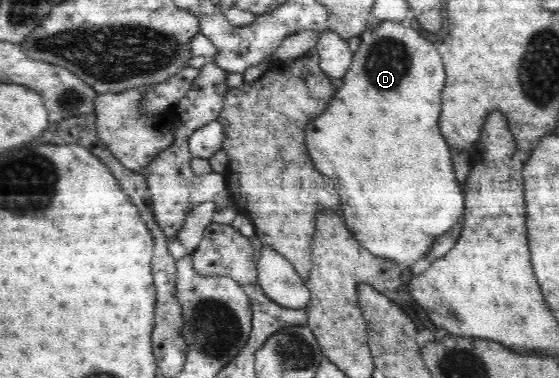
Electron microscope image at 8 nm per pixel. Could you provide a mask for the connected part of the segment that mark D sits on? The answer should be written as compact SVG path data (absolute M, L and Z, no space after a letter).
M388 20L388 22L378 22L378 24L373 31L365 29L360 35L361 43L354 53L352 64L347 73L341 78L344 80L344 84L334 94L334 100L328 106L328 110L306 126L306 146L308 146L310 158L316 166L316 170L320 170L324 176L328 176L332 180L338 180L336 188L338 188L338 194L340 194L340 200L342 200L342 217L348 226L348 230L356 237L356 240L359 240L360 245L374 256L388 258L405 268L412 266L414 262L424 260L436 240L458 222L458 218L464 212L464 196L460 192L460 186L456 182L454 168L452 168L454 153L451 148L446 146L446 142L440 134L440 126L438 126L440 112L442 112L442 88L444 88L445 68L440 54L436 52L432 42L424 39L408 23Z

